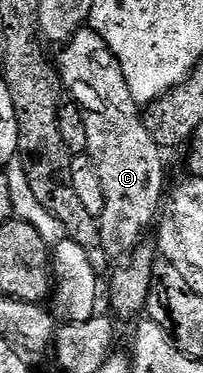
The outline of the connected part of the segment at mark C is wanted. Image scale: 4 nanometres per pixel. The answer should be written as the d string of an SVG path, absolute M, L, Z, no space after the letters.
M83 28L77 30L75 34L71 34L65 45L61 47L61 50L62 59L57 59L56 66L60 71L62 85L64 87L65 93L69 95L69 97L71 94L71 96L74 97L76 101L78 101L79 108L82 109L84 113L86 113L86 115L84 115L82 118L83 124L86 125L86 146L88 148L86 150L88 151L89 156L97 157L98 164L93 167L93 170L99 178L99 183L102 185L104 196L104 208L100 217L100 221L98 223L100 236L102 237L102 248L105 250L105 252L107 252L111 259L116 260L116 258L120 257L121 254L123 254L123 256L129 256L133 254L134 251L138 249L143 239L145 239L142 237L145 236L146 229L148 229L150 225L151 229L151 227L155 225L156 219L159 217L160 207L164 202L164 190L162 194L163 151L154 142L154 137L148 132L148 128L144 128L139 103L134 102L132 93L129 92L128 84L125 83L124 72L121 71L121 66L117 62L116 56L109 50L108 44L105 43L104 39L102 39L101 36L98 35L93 28Z

